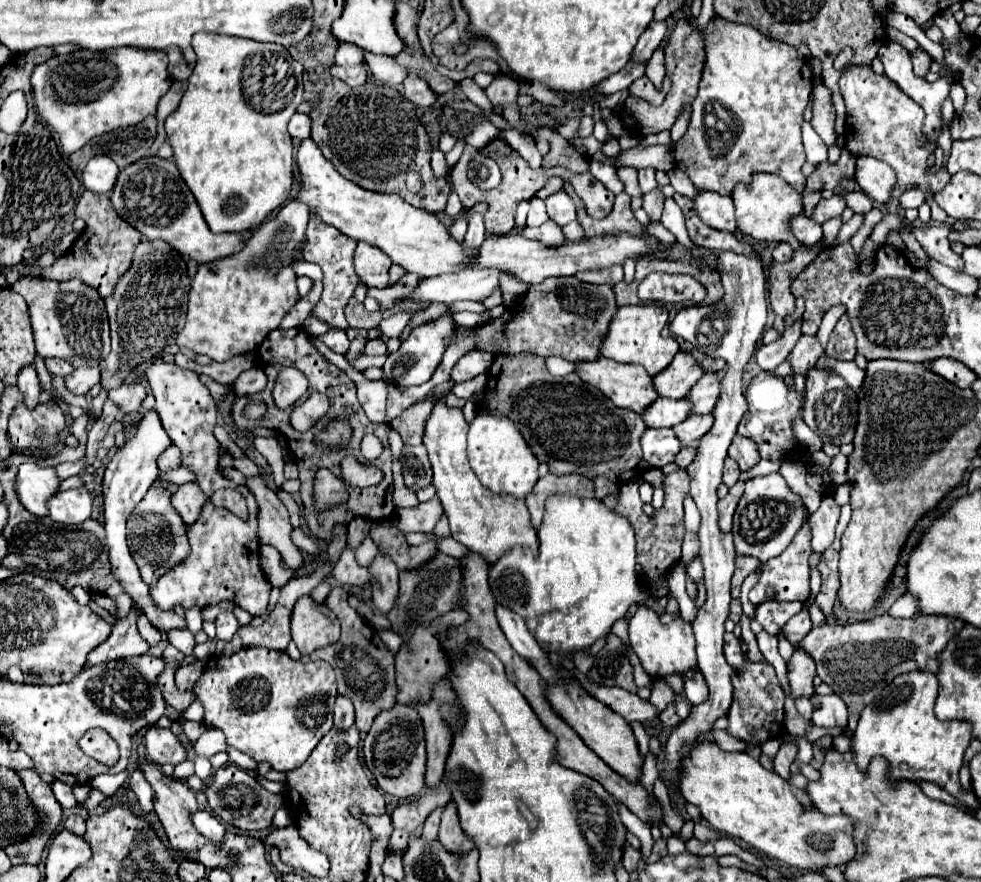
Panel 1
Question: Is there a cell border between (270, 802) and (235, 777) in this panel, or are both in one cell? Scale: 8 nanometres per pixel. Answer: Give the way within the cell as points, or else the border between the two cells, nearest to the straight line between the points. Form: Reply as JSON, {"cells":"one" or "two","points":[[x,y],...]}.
{"cells":"one","points":[[255,787]]}

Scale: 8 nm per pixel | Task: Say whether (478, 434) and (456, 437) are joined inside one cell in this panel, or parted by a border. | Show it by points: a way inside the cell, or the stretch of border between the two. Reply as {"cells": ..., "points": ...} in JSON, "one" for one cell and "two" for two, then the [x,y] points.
{"cells":"two","points":[[469,426],[467,454],[474,475],[477,475],[483,486],[486,486],[496,495],[511,495],[525,499]]}

